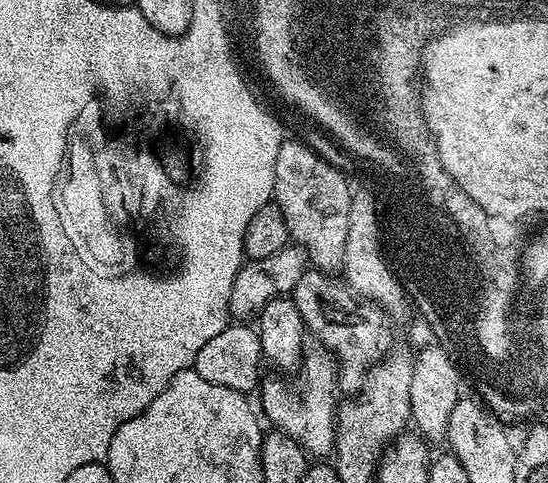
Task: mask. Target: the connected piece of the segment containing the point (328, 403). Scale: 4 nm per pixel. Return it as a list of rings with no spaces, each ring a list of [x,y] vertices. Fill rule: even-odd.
[[[316,348],[316,351],[305,353],[304,364],[300,367],[295,376],[272,376],[276,378],[265,377],[258,387],[260,394],[259,409],[264,409],[263,417],[272,421],[271,425],[280,430],[286,436],[290,436],[299,446],[309,455],[333,453],[336,444],[336,411],[338,409],[338,363],[323,348]]]

